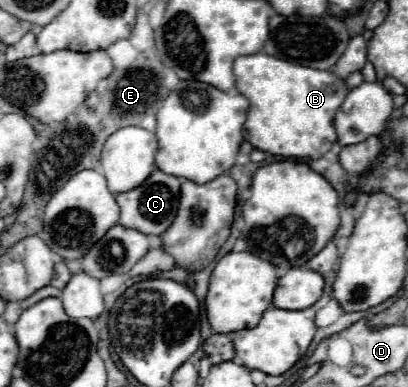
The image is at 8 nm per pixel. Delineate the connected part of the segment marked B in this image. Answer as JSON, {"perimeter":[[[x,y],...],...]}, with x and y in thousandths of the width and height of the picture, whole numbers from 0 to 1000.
{"perimeter":[[[654,137],[581,147],[571,163],[581,230],[610,256],[600,313],[600,364],[625,385],[684,406],[782,411],[826,364],[816,302],[836,276],[855,225],[816,183],[777,183],[728,163],[679,152]]]}

